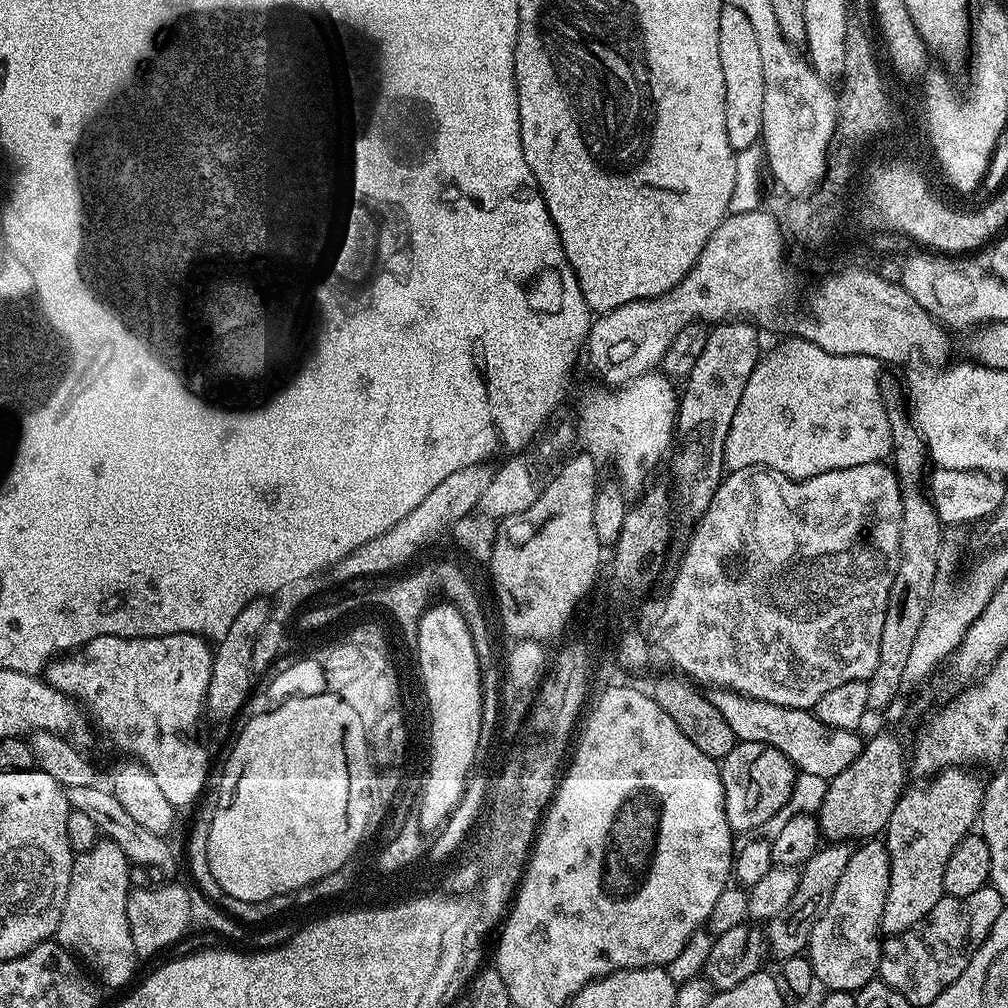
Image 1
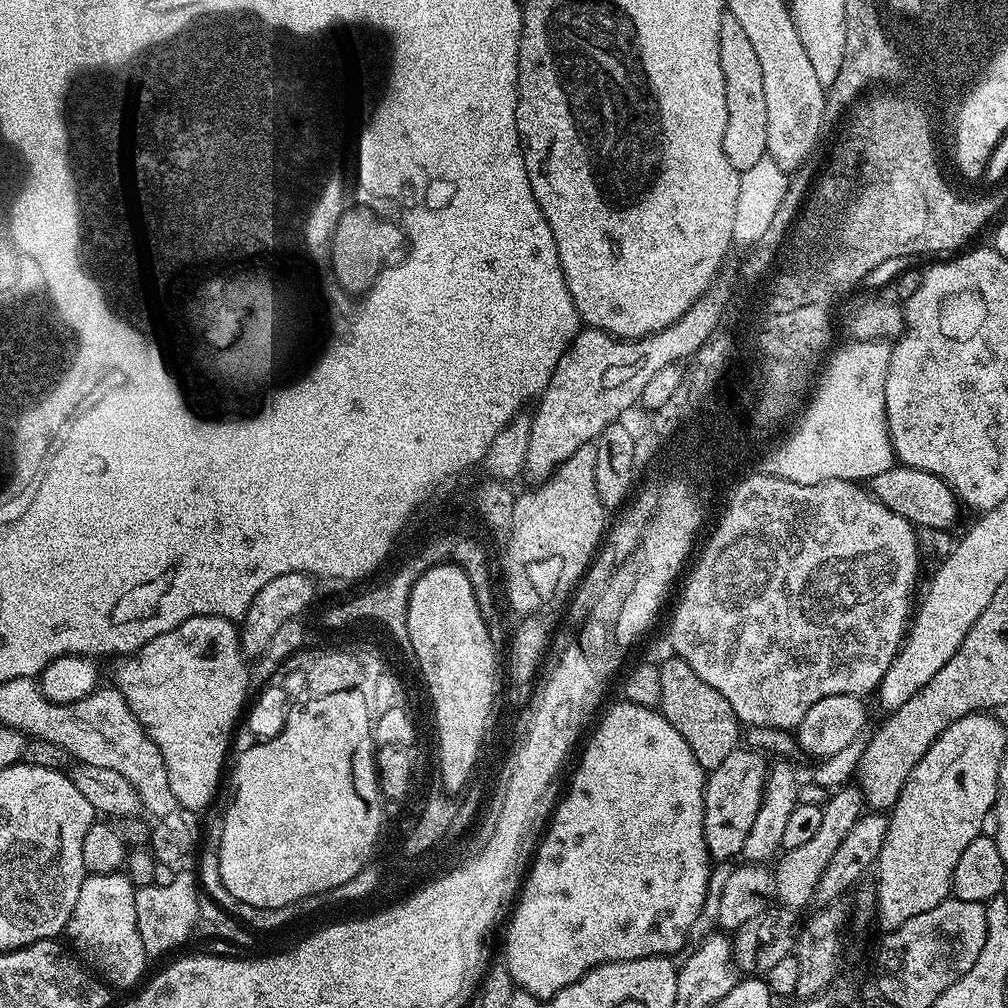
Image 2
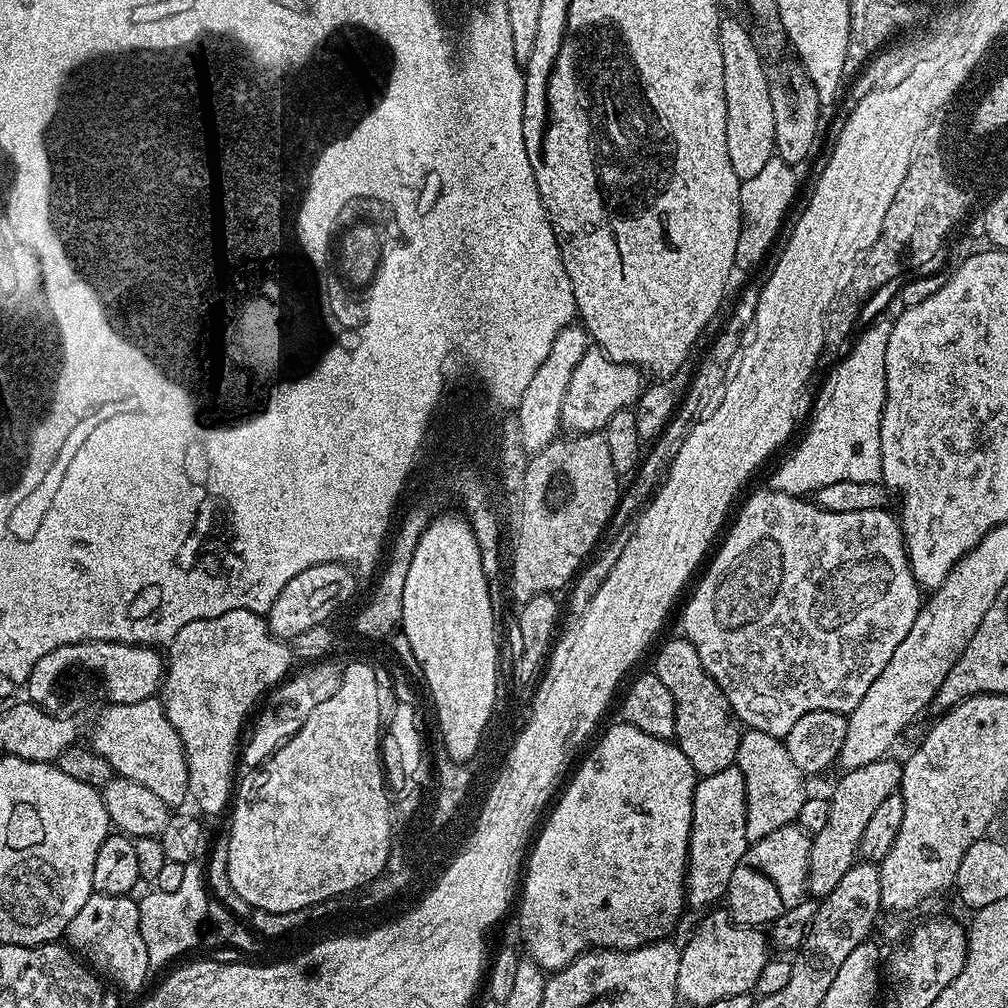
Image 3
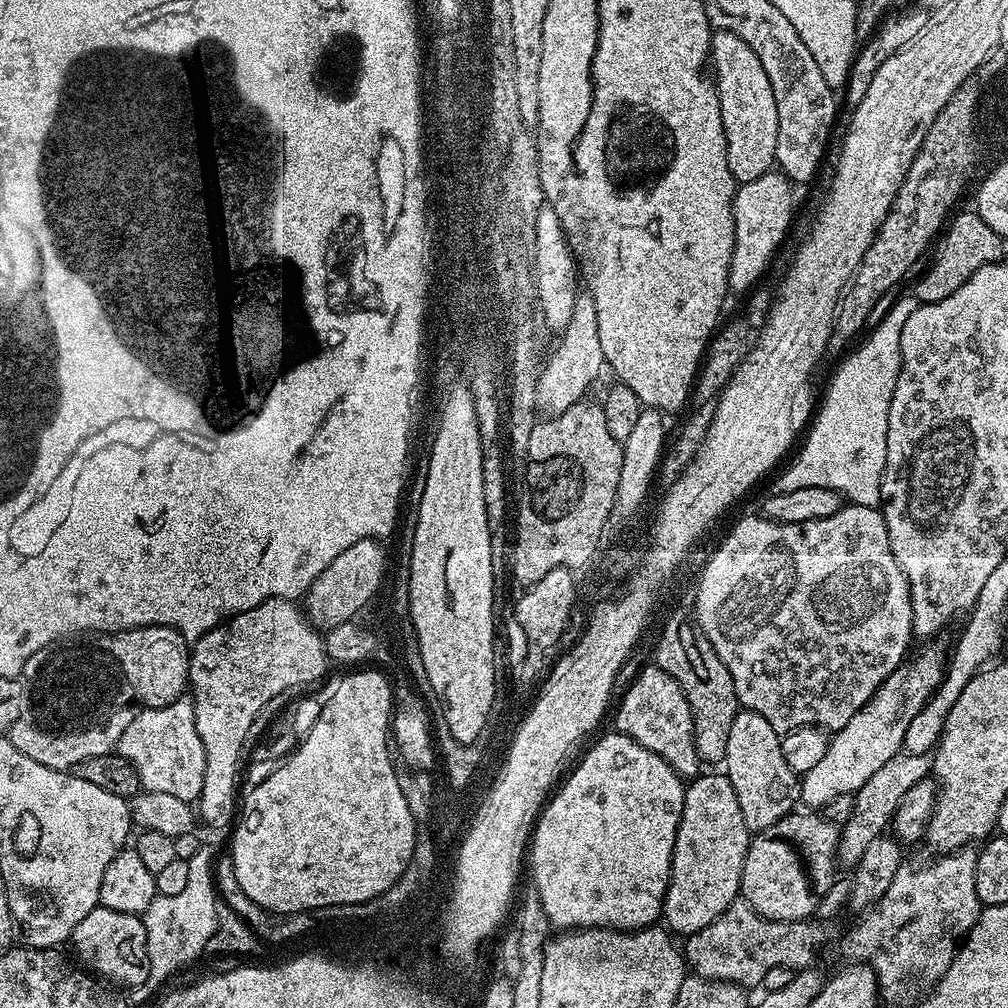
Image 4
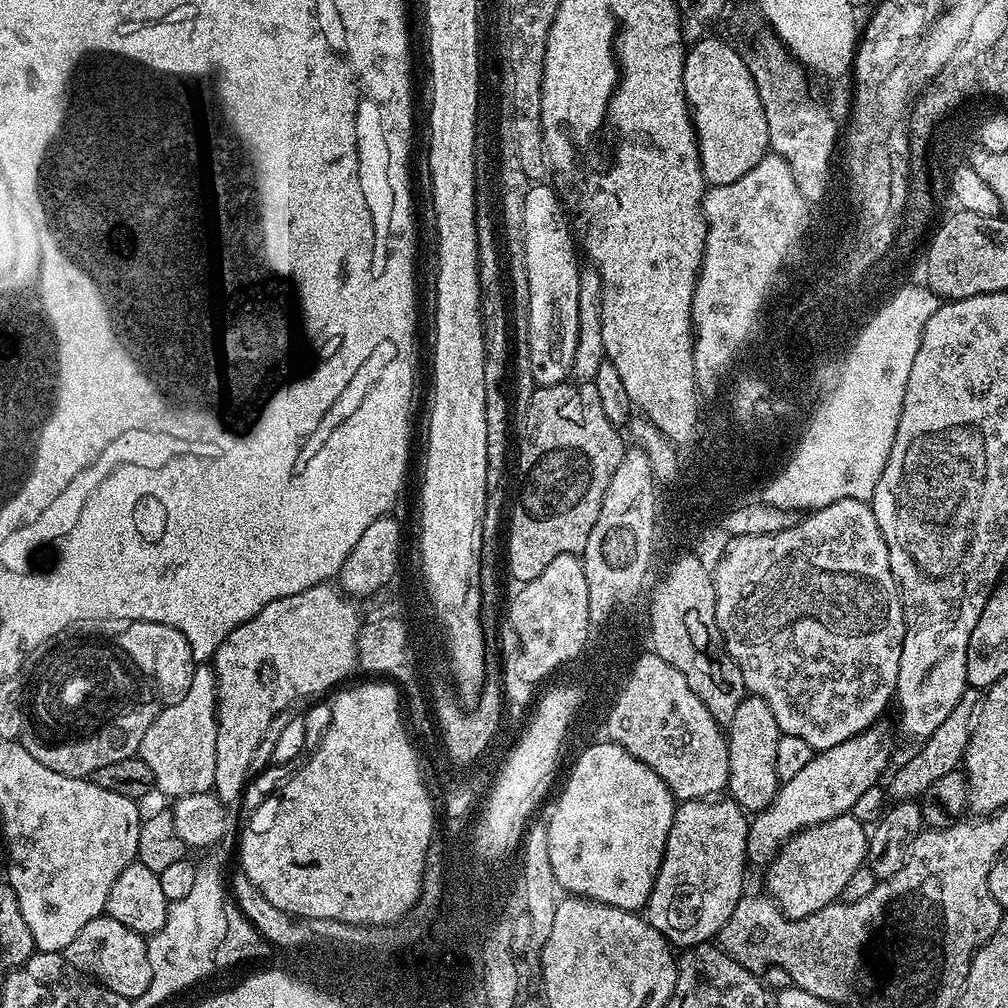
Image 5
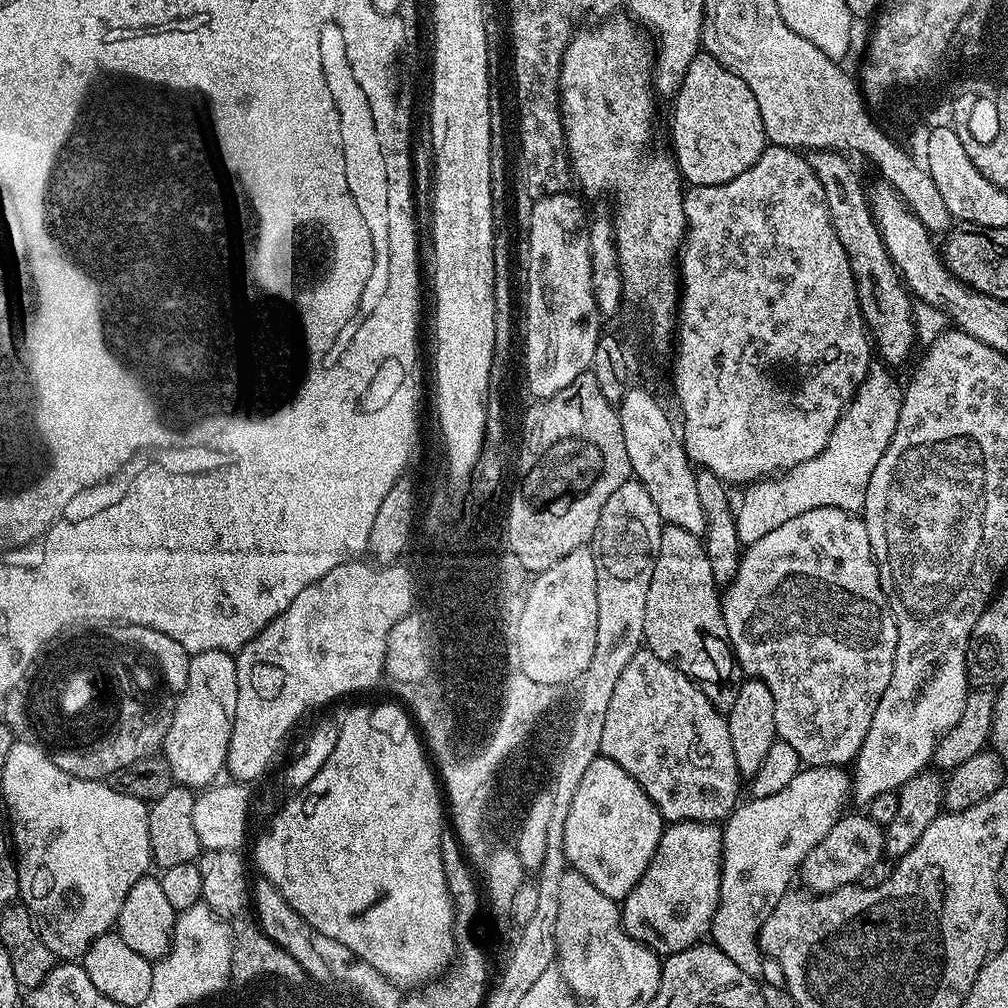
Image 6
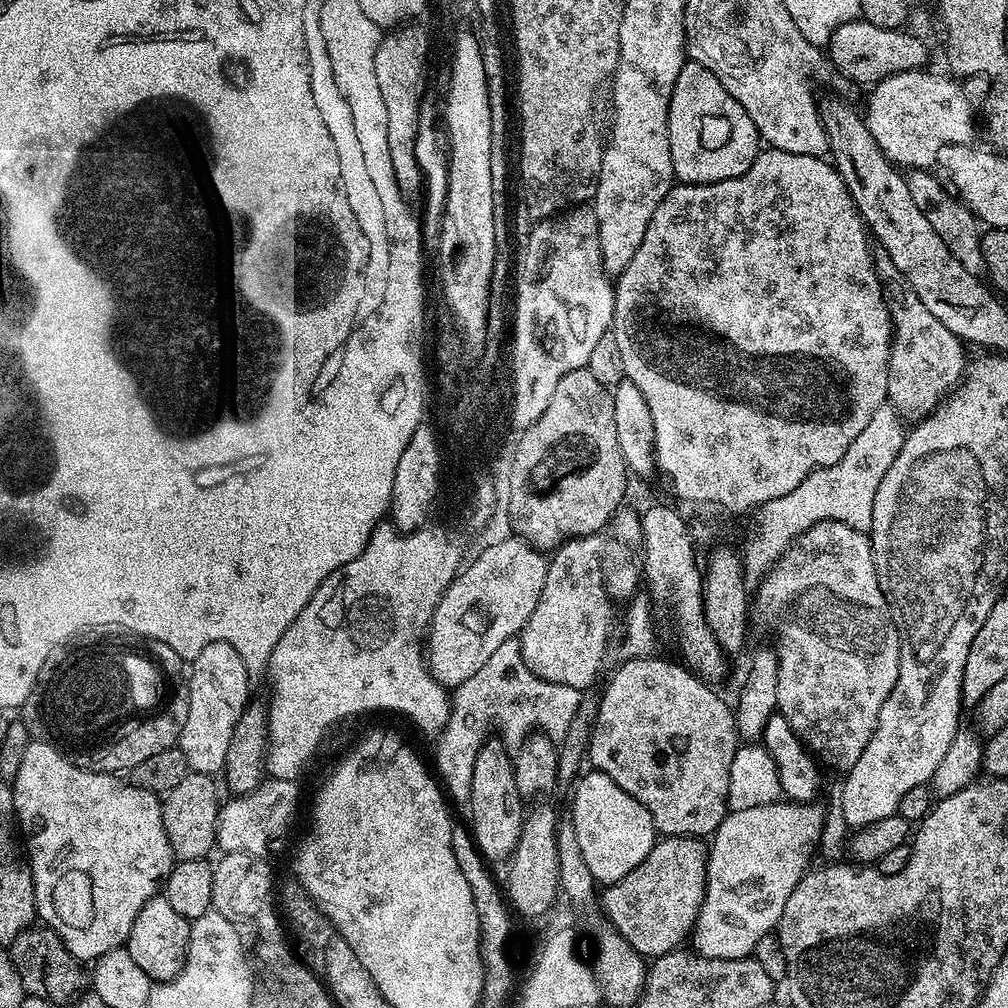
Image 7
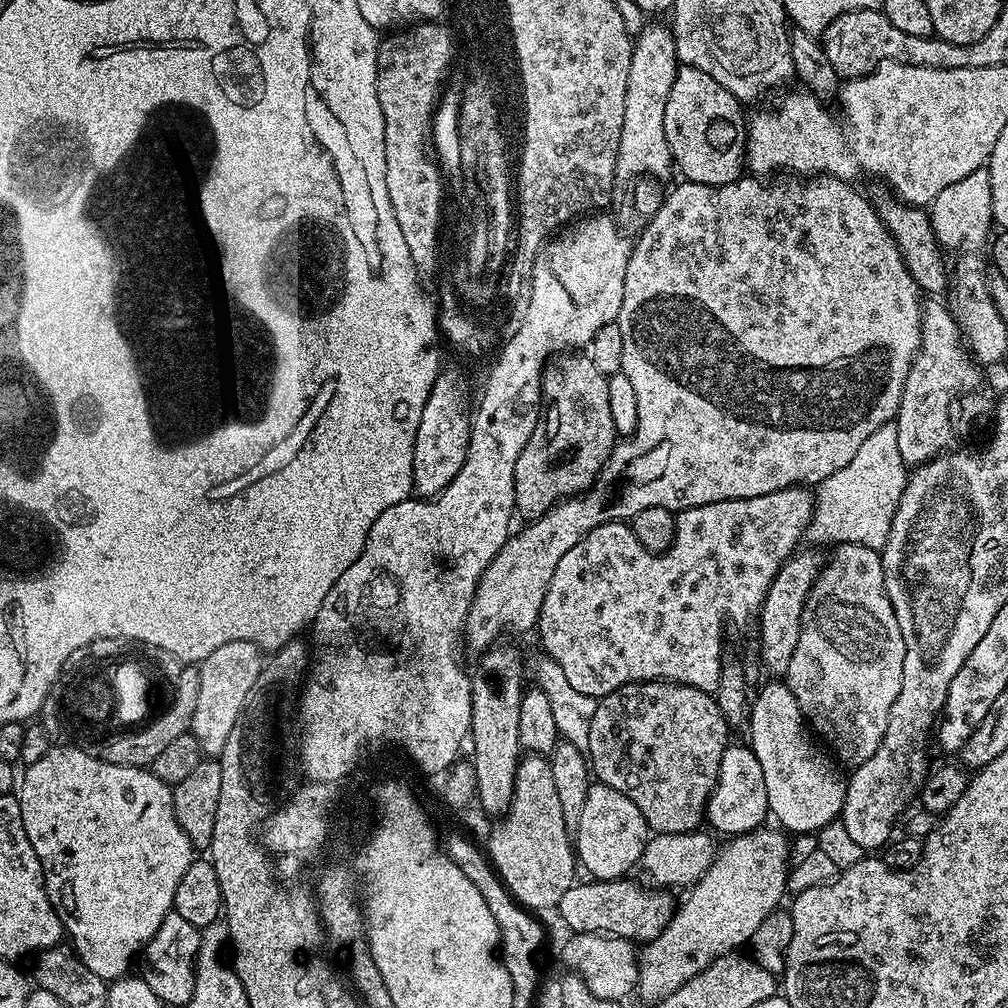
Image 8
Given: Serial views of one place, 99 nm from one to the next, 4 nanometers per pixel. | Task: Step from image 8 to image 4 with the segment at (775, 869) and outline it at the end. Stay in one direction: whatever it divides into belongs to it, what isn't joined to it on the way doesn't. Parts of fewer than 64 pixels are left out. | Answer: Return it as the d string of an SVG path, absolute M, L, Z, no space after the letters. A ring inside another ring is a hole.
M924 648L917 656L909 655L905 663L899 664L884 679L882 686L878 686L878 690L869 698L866 706L862 706L862 710L858 710L858 714L854 714L854 718L850 718L850 722L846 722L846 726L835 729L831 733L826 754L822 754L822 759L809 772L803 773L800 780L800 800L808 803L805 805L809 809L820 810L834 798L838 798L842 794L855 794L859 788L866 786L868 779L885 762L890 762L890 758L894 758L901 752L906 738L906 729L910 727L914 714L918 714L918 710L922 710L928 705L928 700L936 692L937 686L944 681L945 671L945 653L943 656L936 648Z

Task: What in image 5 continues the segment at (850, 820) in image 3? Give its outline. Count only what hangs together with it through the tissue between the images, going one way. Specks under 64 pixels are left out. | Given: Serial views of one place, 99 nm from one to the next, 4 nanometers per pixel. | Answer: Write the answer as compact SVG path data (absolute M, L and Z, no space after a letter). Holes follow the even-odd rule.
M967 687L954 710L950 710L946 722L934 730L927 740L919 745L920 748L896 773L892 776L892 781L888 784L888 792L893 797L893 801L916 800L923 797L924 791L938 778L943 778L945 774L957 771L964 760L964 751L968 745L968 740L972 737L972 726L974 723L974 713L979 709L981 693L977 689Z

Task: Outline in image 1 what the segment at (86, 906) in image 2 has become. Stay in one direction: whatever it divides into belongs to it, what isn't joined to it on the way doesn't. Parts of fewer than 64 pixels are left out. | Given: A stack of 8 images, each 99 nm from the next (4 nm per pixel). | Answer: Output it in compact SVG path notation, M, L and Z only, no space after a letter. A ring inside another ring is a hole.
M107 838L97 839L89 852L79 853L72 861L70 890L66 894L66 906L62 906L62 918L54 937L55 943L61 944L91 969L105 989L131 985L138 963L134 938L130 938L126 918L129 867L126 854L122 854L116 843Z

